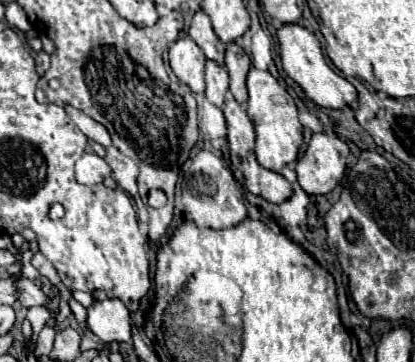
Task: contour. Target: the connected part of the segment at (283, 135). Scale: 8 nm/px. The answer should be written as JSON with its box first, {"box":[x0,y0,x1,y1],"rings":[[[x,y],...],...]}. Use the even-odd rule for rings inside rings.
{"box":[247,68,304,172],"rings":[[[251,68],[247,76],[247,90],[249,90],[249,100],[247,100],[247,114],[255,126],[255,156],[259,164],[267,170],[281,172],[281,168],[289,162],[293,162],[299,154],[299,148],[304,142],[303,126],[297,118],[297,106],[289,92],[265,70]]]}

